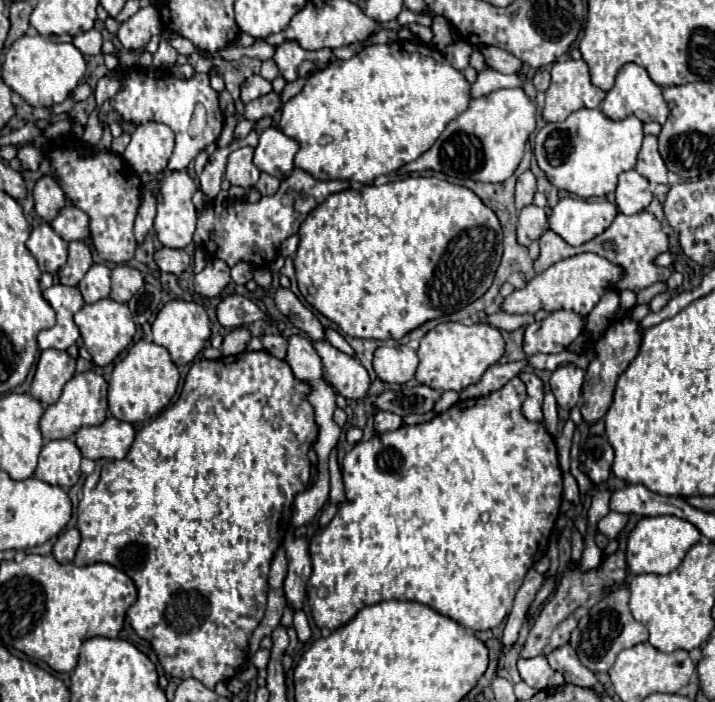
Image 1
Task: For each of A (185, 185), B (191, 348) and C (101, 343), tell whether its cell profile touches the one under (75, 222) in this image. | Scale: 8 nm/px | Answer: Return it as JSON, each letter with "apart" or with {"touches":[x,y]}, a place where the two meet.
{"A":"apart","B":"apart","C":"apart"}

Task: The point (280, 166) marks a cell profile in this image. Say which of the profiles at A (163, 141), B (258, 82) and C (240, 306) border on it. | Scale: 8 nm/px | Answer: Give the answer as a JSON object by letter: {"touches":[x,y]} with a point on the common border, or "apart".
{"A":"apart","B":"apart","C":"apart"}

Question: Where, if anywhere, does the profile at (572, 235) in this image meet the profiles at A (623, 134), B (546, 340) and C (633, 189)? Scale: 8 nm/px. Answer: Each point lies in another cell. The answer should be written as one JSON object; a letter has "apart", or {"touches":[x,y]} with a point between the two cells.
{"A":{"touches":[590,198]},"B":"apart","C":{"touches":[616,205]}}

